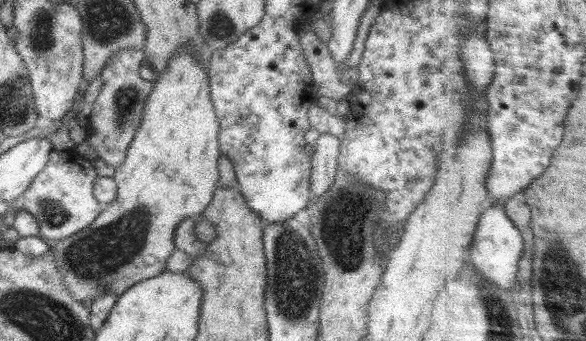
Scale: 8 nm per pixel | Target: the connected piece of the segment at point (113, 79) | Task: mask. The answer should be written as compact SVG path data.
M122 49L108 59L102 74L102 89L94 100L87 127L87 144L108 166L120 168L140 124L146 97L154 83L144 81L139 74L145 53L140 50Z

